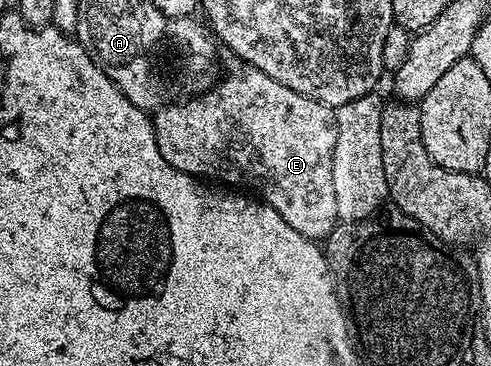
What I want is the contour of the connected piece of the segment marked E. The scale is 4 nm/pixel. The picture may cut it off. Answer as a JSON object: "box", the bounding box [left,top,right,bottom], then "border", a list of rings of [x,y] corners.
{"box":[152,65,338,240],"border":[[[245,65],[240,69],[244,70],[226,75],[213,90],[205,89],[199,96],[165,104],[155,111],[152,127],[158,148],[164,159],[183,174],[251,192],[274,208],[294,232],[304,238],[323,240],[338,225],[332,179],[332,153],[334,144],[338,144],[336,111],[318,100],[310,100],[310,96],[294,92],[294,88],[286,88],[286,84],[278,84],[278,80],[258,68]]]}

